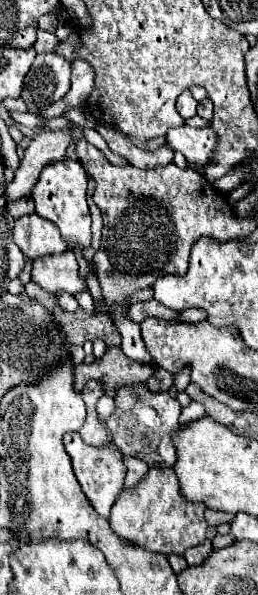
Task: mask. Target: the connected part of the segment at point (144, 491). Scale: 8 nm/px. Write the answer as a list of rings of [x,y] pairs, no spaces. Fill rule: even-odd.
[[[149,469],[145,479],[133,491],[123,491],[111,509],[111,529],[129,543],[157,551],[163,555],[183,555],[189,547],[205,541],[207,523],[203,517],[205,505],[187,501],[181,495],[175,469]]]

